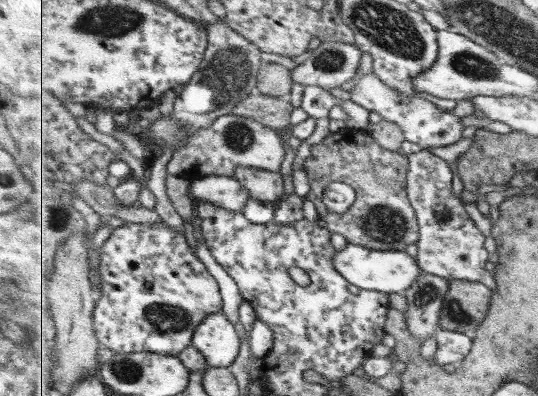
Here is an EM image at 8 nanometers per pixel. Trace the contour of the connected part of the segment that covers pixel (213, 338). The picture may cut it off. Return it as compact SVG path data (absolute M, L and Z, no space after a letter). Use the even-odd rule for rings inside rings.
M223 311L211 314L194 334L194 345L215 368L229 367L239 356L241 337L237 324L229 320Z

